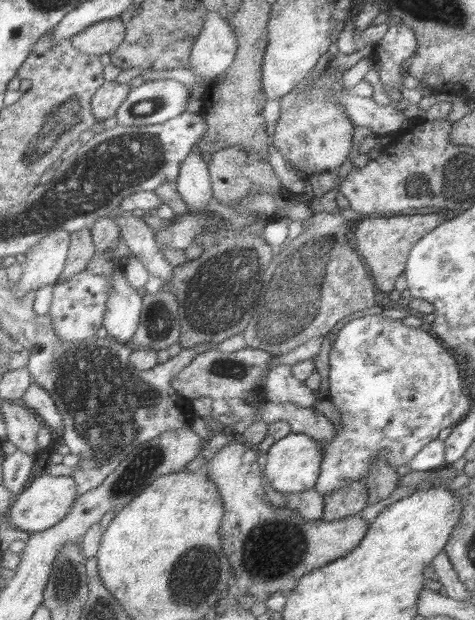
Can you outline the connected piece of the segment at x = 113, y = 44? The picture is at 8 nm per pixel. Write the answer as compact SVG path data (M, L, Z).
M121 17L104 19L76 34L73 44L84 54L102 56L116 50L125 41L126 35L127 26Z

